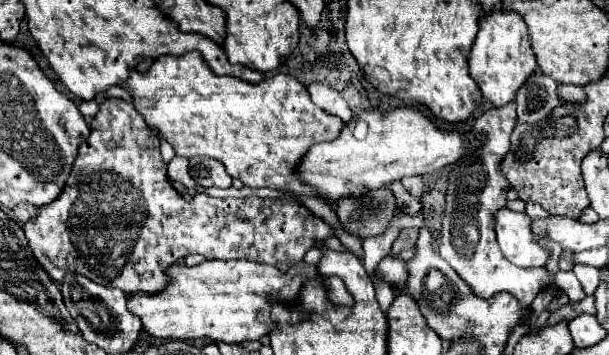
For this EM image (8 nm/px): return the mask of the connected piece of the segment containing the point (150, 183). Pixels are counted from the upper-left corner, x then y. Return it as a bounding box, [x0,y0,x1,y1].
[24,97,336,295]

